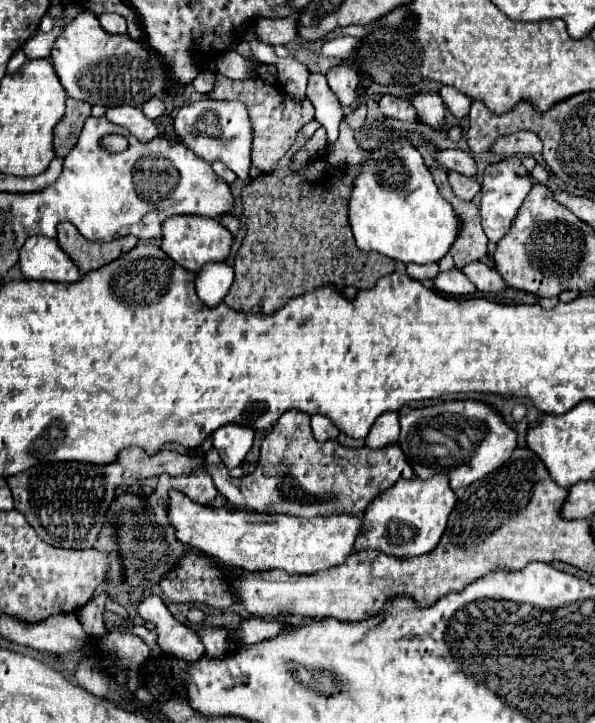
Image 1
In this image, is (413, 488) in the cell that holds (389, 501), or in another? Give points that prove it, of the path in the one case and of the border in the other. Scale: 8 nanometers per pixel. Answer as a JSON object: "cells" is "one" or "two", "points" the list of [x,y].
{"cells":"one","points":[[396,494]]}

